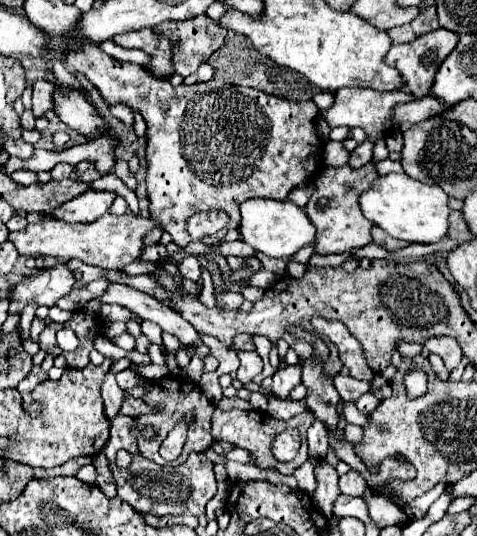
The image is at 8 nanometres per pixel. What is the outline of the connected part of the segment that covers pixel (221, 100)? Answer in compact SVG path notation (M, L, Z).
M81 46L79 52L71 52L67 54L67 60L65 60L67 68L71 72L81 72L99 92L101 96L105 98L105 102L109 104L115 104L115 102L123 102L123 104L129 104L131 108L139 110L141 116L145 118L147 122L147 142L149 142L149 162L147 162L147 196L149 196L149 216L163 226L165 232L169 232L173 236L173 242L179 244L179 246L187 246L191 242L191 236L187 234L187 220L197 214L197 212L207 212L207 210L223 210L229 214L229 222L223 230L219 230L217 234L213 236L205 236L201 242L203 244L215 244L219 242L219 238L223 238L227 234L227 230L233 230L239 226L239 210L235 210L235 202L245 202L247 198L273 198L273 200L287 200L289 192L295 188L295 186L301 186L305 184L309 178L317 176L323 168L323 144L321 140L317 138L315 134L315 116L319 114L319 108L315 106L313 100L307 100L307 102L287 102L283 98L275 98L271 94L263 94L261 90L251 90L251 88L241 88L241 86L231 86L223 80L209 80L209 82L203 82L203 84L193 84L193 86L171 86L171 82L163 82L161 78L151 78L151 74L147 74L147 70L143 70L143 66L137 66L137 64L131 64L131 62L117 62L113 60L111 56L107 56L99 46Z

